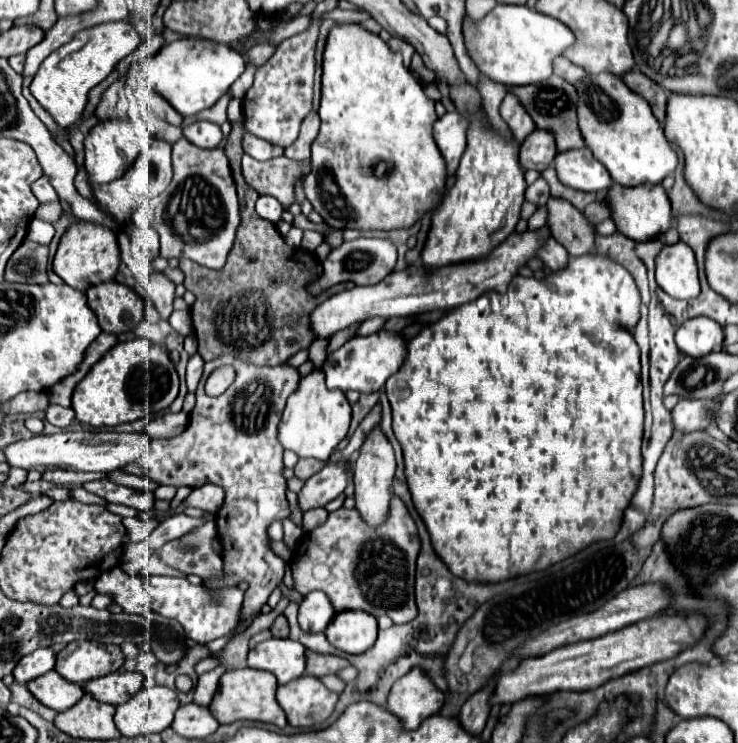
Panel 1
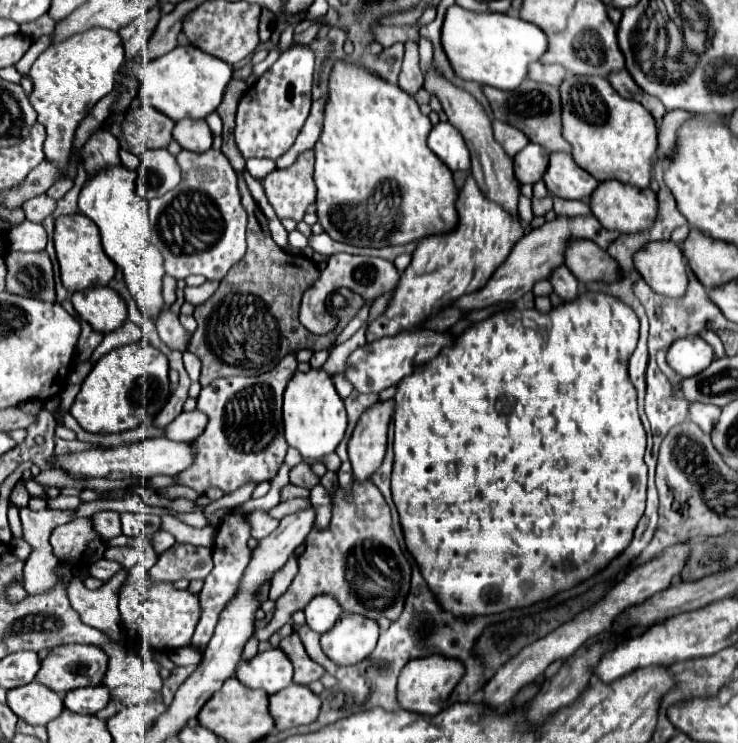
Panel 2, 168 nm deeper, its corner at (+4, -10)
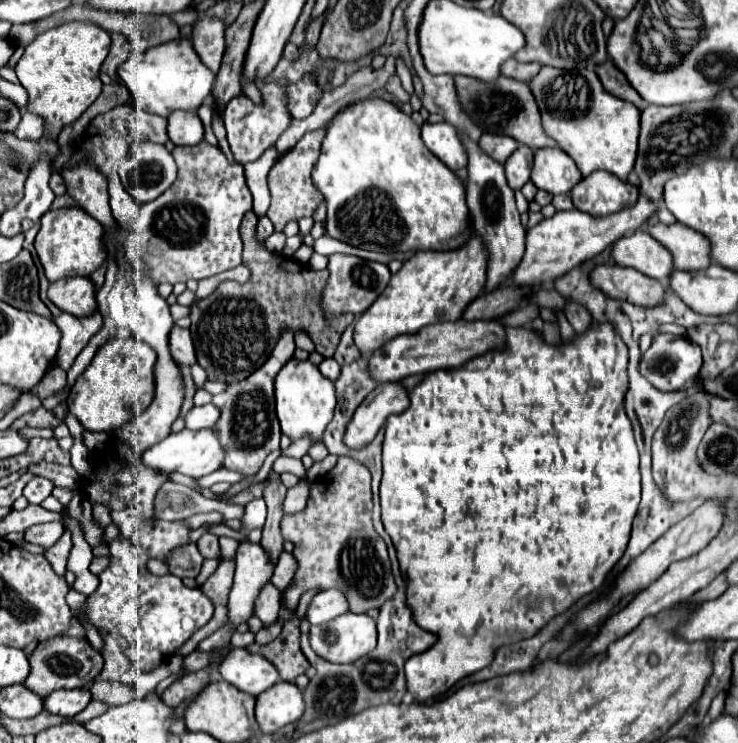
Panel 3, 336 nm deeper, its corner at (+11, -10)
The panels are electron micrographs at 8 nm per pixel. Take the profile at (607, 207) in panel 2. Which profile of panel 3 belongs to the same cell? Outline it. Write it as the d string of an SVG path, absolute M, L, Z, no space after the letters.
M594 171L572 187L570 197L576 209L592 215L610 215L638 201L638 187L616 179L608 171Z

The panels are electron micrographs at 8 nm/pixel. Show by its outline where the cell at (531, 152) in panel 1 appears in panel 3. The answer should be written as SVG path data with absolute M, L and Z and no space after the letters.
M520 145L504 163L506 169L506 179L508 185L516 191L524 183L530 181L530 171L532 171L532 161L534 161L534 151L526 145Z

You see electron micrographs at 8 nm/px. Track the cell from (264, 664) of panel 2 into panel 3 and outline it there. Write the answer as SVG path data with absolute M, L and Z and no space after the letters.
M238 647L232 649L224 663L220 663L218 673L224 681L250 695L260 695L280 679L276 667L272 667L270 661Z

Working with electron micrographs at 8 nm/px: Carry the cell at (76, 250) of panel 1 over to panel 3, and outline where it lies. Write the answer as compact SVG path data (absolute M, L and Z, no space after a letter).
M62 207L62 209L50 209L42 217L42 227L36 235L34 247L38 253L38 259L44 267L44 273L50 283L64 279L64 277L74 277L74 275L84 275L90 277L92 271L96 271L104 259L104 233L106 229L96 223L94 217L90 217L82 207Z

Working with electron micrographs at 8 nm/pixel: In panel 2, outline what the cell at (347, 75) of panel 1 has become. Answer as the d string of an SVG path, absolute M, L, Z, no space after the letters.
M341 59L333 65L329 77L325 123L315 143L315 205L321 227L331 239L359 247L405 245L425 235L455 229L457 189L451 171L427 147L427 135L433 127L429 117L419 111L417 101L399 85L383 83L371 71L361 69L359 63Z

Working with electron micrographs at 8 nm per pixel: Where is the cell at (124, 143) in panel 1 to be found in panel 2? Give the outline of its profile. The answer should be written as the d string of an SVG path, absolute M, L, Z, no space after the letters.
M119 163L119 167L111 167L111 171L101 171L99 175L89 175L81 193L79 193L79 211L95 221L101 231L101 241L105 253L117 263L123 271L125 285L133 299L137 301L139 309L155 319L155 315L163 307L161 297L161 277L163 271L163 257L157 247L151 243L151 227L147 215L147 201L135 195L135 171L127 169Z

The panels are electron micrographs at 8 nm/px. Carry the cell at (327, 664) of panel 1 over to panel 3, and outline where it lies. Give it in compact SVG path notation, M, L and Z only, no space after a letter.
M284 605L280 607L280 619L282 619L282 633L268 645L252 643L246 647L250 653L260 653L266 657L280 673L282 681L294 681L298 675L302 675L310 663L300 651L300 623L294 615L294 611L288 611Z

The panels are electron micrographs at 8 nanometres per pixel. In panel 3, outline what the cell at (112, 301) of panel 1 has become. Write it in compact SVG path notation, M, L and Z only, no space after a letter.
M88 277L60 279L50 285L48 299L62 311L86 317L96 311L96 287Z

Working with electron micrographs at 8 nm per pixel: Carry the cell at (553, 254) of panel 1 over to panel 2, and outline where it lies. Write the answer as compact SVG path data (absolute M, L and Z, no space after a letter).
M565 265L557 267L557 269L551 273L549 281L551 281L555 293L557 293L561 299L565 299L565 301L575 299L577 293L579 293L579 281L571 275L571 271L569 271Z

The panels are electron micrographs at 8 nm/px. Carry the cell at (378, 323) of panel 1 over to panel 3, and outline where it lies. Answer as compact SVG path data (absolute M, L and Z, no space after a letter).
M474 235L458 251L418 251L408 259L402 269L392 275L388 287L378 295L378 299L362 313L354 327L354 343L362 357L380 349L386 341L398 335L414 335L426 325L458 321L464 307L480 295L486 283L486 263L488 255L484 245Z

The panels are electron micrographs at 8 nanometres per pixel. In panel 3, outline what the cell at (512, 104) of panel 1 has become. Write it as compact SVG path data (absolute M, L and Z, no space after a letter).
M484 133L478 141L480 149L484 149L486 155L490 155L492 159L496 159L498 163L504 163L518 147L518 141L508 137L508 135L492 135L492 133Z

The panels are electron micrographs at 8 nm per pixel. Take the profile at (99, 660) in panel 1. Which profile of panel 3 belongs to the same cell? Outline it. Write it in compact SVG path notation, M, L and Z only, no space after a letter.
M58 635L56 639L38 643L38 647L32 651L28 659L30 659L30 675L26 677L24 685L40 697L46 697L56 689L88 689L92 685L92 679L104 667L102 655L86 639L70 635Z

